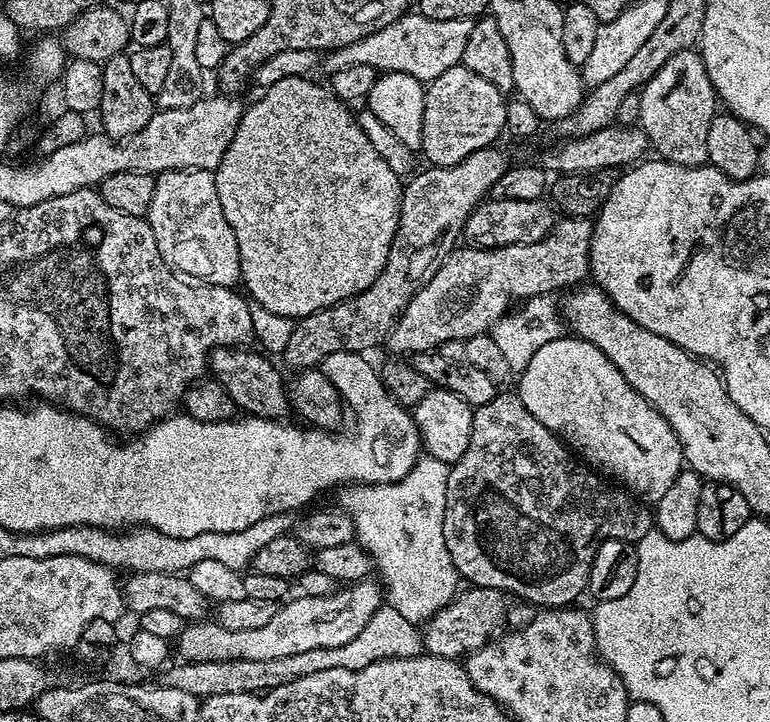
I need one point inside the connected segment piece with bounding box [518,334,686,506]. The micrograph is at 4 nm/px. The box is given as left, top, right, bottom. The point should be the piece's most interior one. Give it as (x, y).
(571, 387)

